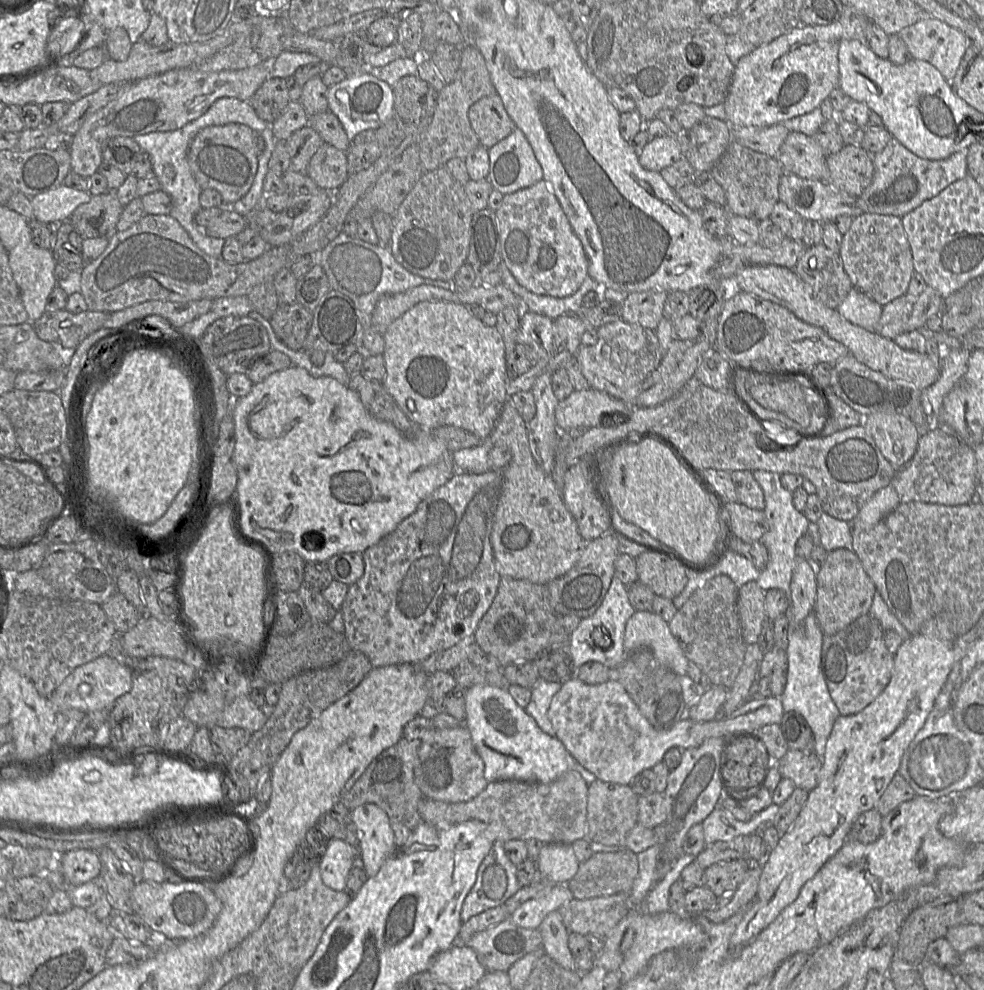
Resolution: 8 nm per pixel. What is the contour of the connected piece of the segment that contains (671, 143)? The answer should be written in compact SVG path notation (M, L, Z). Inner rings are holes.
M672 134L651 139L639 153L639 162L649 171L660 172L682 158L681 147Z

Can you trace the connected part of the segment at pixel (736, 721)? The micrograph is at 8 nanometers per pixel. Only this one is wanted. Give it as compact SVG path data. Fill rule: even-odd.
M576 676L561 684L548 709L548 718L556 737L574 761L597 779L620 785L629 785L641 771L652 769L663 761L665 752L672 747L684 750L698 747L709 738L752 735L765 725L779 725L783 714L780 698L770 695L762 699L749 699L728 716L719 716L706 722L682 719L668 731L657 731L640 713L616 678L612 677L601 684L586 684Z

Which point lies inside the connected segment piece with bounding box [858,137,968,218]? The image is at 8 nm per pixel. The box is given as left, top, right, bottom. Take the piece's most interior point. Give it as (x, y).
(902, 181)

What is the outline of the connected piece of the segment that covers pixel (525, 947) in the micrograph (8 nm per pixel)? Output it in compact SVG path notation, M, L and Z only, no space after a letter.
M510 918L473 935L467 943L487 972L507 971L526 954L542 948L538 928L523 928Z

